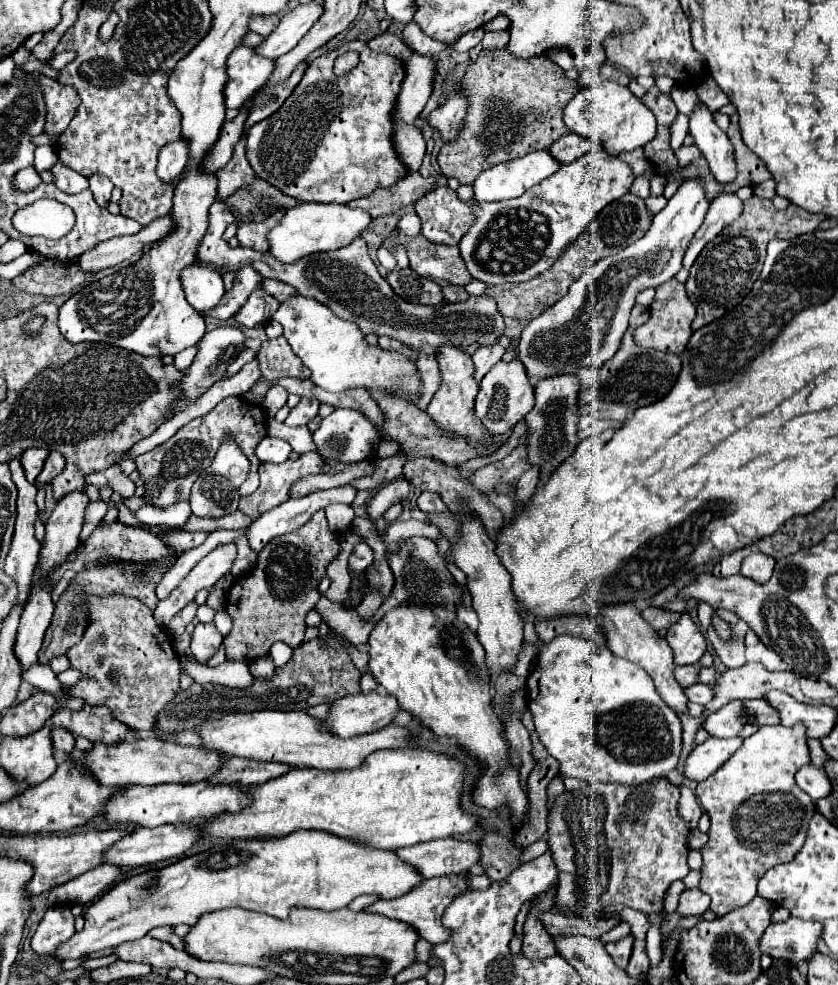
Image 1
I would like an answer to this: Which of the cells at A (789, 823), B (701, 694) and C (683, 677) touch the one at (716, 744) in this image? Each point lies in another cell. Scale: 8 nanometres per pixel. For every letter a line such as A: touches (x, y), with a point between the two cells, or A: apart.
A: touches (723, 764)
B: apart
C: apart

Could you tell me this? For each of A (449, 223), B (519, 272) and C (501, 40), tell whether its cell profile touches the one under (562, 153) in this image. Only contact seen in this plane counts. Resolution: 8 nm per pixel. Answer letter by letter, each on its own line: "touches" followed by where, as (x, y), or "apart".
A: apart
B: touches (574, 159)
C: apart

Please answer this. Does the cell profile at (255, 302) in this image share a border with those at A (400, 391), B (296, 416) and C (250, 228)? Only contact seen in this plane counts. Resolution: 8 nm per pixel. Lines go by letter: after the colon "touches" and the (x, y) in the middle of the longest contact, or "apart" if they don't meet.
A: touches (275, 311)
B: apart
C: apart

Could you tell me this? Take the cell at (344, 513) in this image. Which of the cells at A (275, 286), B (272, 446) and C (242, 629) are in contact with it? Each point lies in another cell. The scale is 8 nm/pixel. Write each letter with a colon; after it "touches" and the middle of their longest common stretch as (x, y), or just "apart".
A: apart
B: apart
C: touches (329, 526)

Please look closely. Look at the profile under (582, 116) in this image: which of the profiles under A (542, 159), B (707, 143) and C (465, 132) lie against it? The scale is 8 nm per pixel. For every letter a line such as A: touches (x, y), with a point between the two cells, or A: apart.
A: apart
B: apart
C: touches (563, 112)

